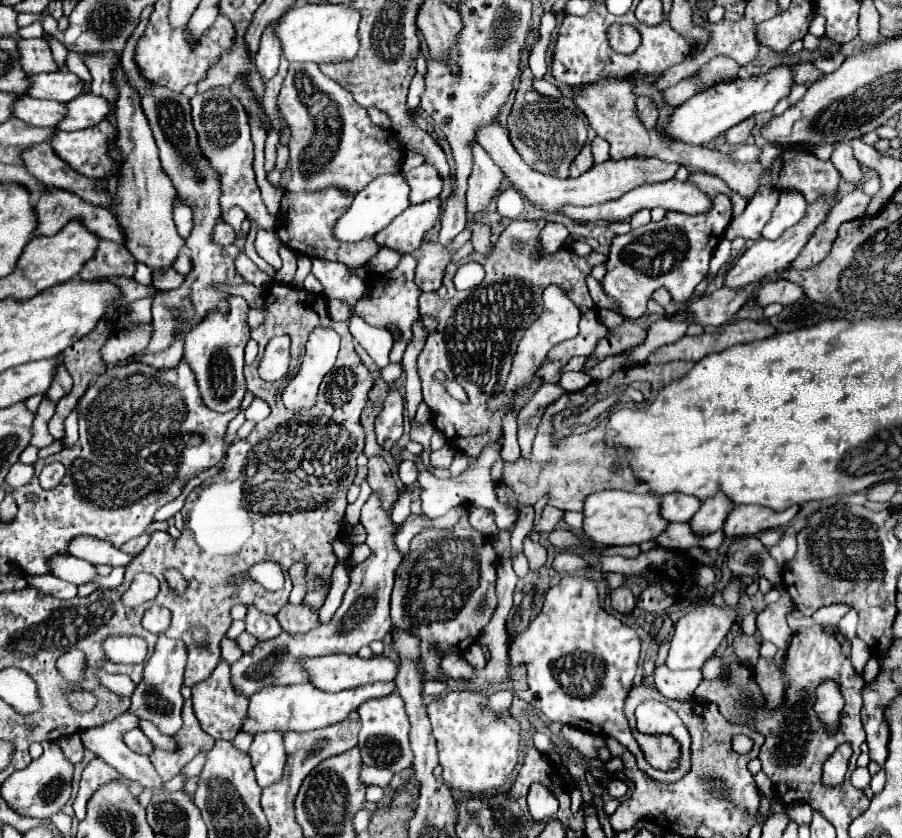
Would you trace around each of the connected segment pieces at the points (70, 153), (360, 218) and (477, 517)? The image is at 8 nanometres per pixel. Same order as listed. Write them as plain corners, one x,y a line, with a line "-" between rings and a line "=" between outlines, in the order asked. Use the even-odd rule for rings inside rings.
102,119
102,123
74,133
56,129
50,147
76,173
86,175
88,179
100,179
118,169
108,155
108,139
112,137
116,137
116,129
108,119
=
402,173
398,175
382,175
368,183
352,201
350,209
336,221
334,225
334,237
344,243
356,243
366,237
374,237
378,231
390,225
390,221
400,215
408,207
408,193
410,187
404,181
=
470,507
470,515
468,515
470,525
476,531
482,531
482,535
486,537
494,537
496,535
496,523
494,523
494,513
486,511
486,509
478,509
478,507

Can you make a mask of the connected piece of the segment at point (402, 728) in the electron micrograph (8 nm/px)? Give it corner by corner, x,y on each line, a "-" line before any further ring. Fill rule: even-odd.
394,691
382,699
370,699
366,703
362,703
362,707
358,707
360,719
362,719
362,729
360,729
360,753
362,753
362,761
366,765
374,765
374,767
382,767
382,769
390,769
392,773
400,773
402,769
412,765
412,751
410,751
410,743
408,743
408,715
404,711
404,703
402,697

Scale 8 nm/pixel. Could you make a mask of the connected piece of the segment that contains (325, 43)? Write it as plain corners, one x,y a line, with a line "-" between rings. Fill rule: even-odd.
296,5
278,21
274,33
282,43
282,55
298,63
338,63
354,59
359,48
360,13
348,5

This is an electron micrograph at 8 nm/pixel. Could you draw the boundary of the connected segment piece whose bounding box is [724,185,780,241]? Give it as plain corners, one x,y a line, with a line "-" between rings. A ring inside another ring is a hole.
760,185
756,195
748,199
748,205
740,217
736,217
726,229
726,237
732,241
736,237
758,241
762,237
764,225
770,221
774,207
778,205
780,189
770,185

